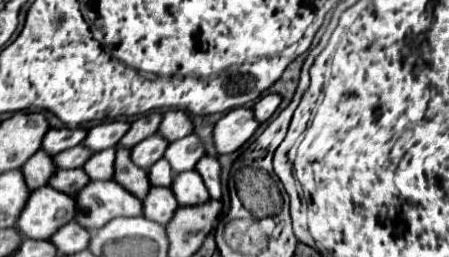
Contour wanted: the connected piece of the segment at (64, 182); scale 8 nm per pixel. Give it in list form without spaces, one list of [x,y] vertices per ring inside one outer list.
[[[74,168],[74,170],[56,172],[52,176],[52,182],[48,182],[48,186],[56,188],[60,192],[68,192],[70,196],[76,196],[88,182],[90,182],[90,178],[84,172],[84,168]]]

